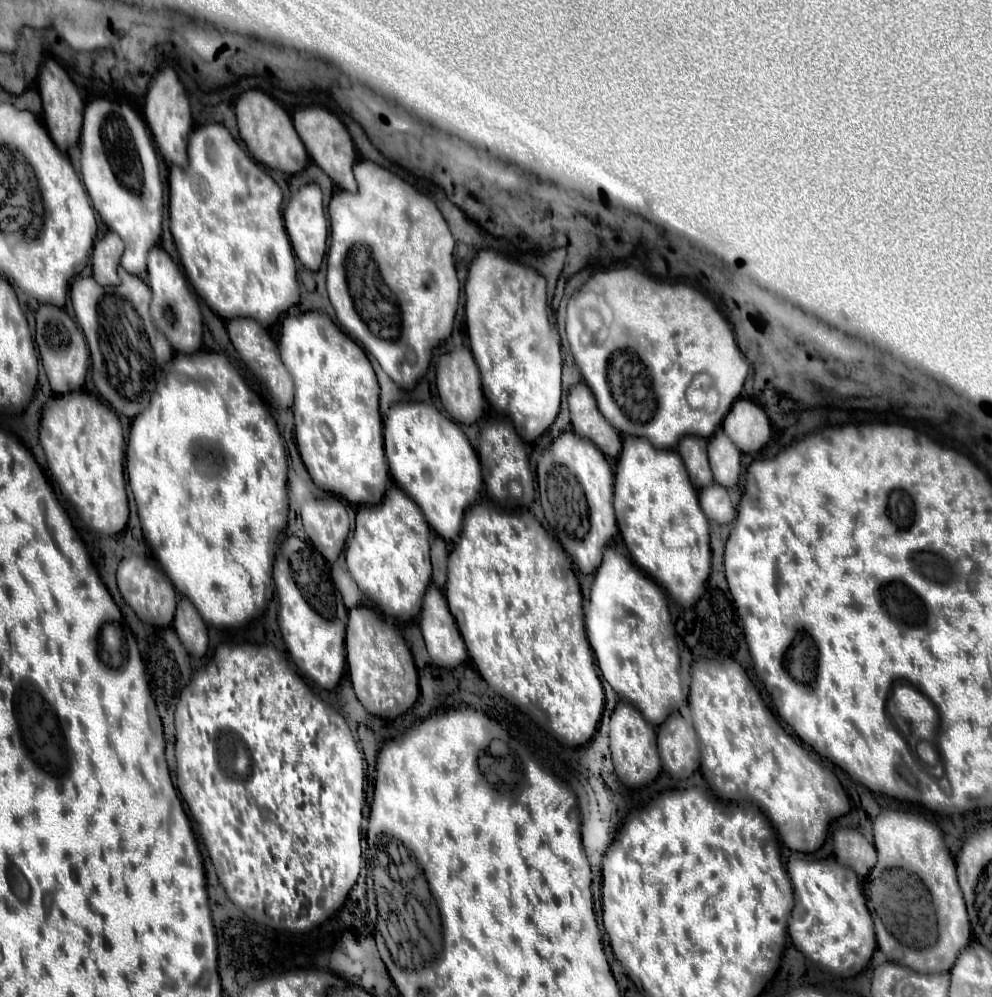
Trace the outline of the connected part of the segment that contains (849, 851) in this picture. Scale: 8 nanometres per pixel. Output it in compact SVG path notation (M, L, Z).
M838 829L832 835L834 839L834 853L842 865L848 865L856 871L858 877L866 877L870 869L876 865L876 849L868 843L862 833L856 829Z

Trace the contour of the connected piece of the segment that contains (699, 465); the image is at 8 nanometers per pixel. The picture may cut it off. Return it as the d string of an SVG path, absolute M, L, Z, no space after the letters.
M694 435L684 437L678 445L678 453L680 453L680 457L682 457L682 461L688 469L690 481L692 481L692 485L696 485L698 491L714 483L712 471L710 471L710 465L708 465L706 445L708 445L706 439L694 437Z

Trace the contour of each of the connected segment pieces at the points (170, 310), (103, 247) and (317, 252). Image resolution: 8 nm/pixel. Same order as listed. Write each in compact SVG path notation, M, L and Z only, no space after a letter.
M152 247L148 253L148 285L152 291L150 317L156 329L168 339L176 353L196 353L202 347L202 315L198 299L190 289L184 273L162 247Z
M106 233L92 249L92 277L98 285L120 285L116 269L124 253L124 243L116 233Z
M306 185L300 187L298 193L292 195L286 211L284 211L284 221L286 221L286 231L292 243L292 249L296 253L296 257L300 259L300 263L310 269L310 271L318 271L324 259L324 251L326 251L326 237L328 237L328 223L324 217L324 205L322 205L322 193L318 185Z

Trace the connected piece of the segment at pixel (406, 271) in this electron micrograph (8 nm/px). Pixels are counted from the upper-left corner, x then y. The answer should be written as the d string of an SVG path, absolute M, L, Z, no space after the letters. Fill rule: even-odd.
M358 161L354 165L354 175L358 191L336 191L328 207L328 297L340 327L380 363L384 373L400 389L410 391L428 371L434 349L452 335L460 297L460 285L454 267L454 237L434 201L402 181L398 175L392 175L388 169L382 169L372 161ZM354 245L368 247L374 261L344 261ZM410 349L414 351L414 363L406 363L406 353Z

